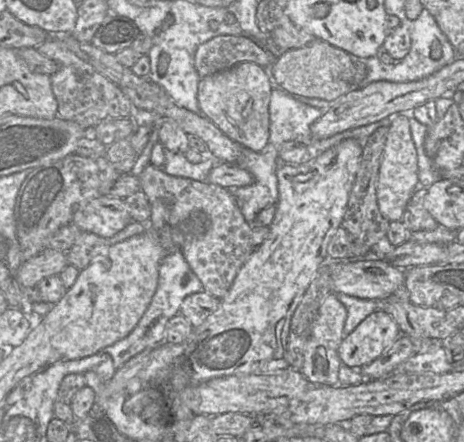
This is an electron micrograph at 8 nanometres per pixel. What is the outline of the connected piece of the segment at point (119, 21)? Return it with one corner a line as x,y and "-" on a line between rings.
109,12
94,34
91,44
110,54
116,54
130,47
140,33
134,21

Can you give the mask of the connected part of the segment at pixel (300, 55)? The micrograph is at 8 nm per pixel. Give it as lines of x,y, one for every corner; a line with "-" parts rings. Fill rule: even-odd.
318,38
303,47
286,51
273,61
271,70
277,84
291,95
301,95
334,102
354,89
355,68
350,54

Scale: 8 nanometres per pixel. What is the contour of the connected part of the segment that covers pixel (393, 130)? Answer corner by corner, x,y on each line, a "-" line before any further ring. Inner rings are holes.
399,113
389,120
376,187
378,206
383,217
389,222
400,221
418,187
417,153
411,136
409,113

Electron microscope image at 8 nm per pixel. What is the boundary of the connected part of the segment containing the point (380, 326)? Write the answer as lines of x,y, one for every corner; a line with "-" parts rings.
379,308
343,338
338,349
341,364
360,369
381,356
400,335
392,316

